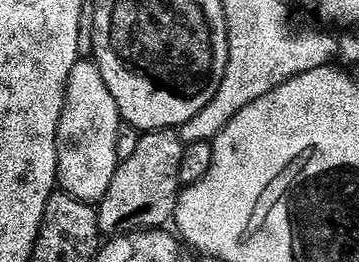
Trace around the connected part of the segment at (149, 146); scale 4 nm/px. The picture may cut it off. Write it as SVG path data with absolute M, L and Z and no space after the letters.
M178 130L148 131L140 134L137 149L129 161L115 170L109 193L97 204L99 230L114 237L133 231L153 231L166 228L175 218L181 184L181 157L185 144Z

